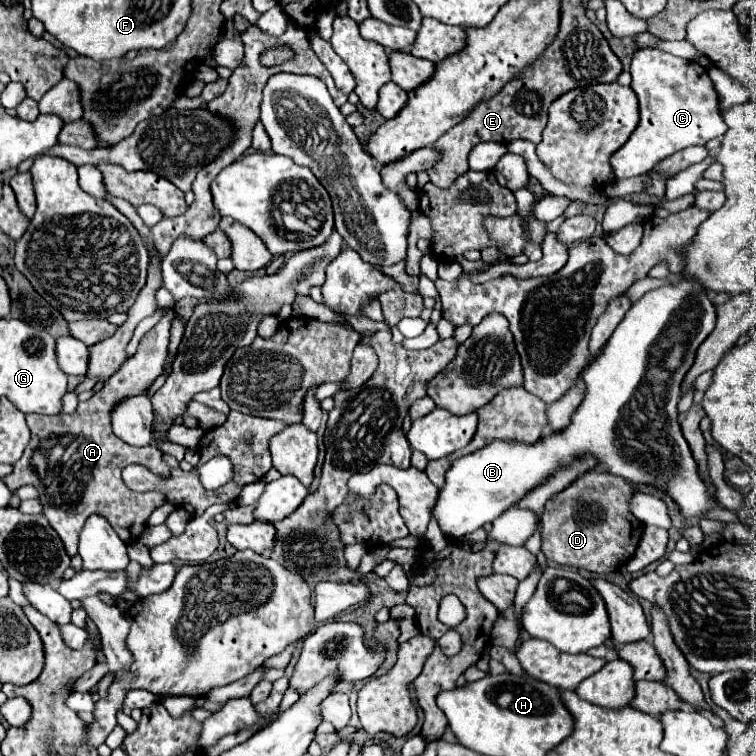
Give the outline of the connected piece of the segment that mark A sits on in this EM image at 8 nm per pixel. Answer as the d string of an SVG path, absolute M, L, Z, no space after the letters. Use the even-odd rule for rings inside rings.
M166 314L142 340L138 352L128 358L120 370L104 382L104 388L96 392L90 400L80 402L76 412L58 414L58 416L36 416L28 414L28 428L32 440L26 446L22 458L14 464L14 472L4 476L4 484L10 490L16 490L24 484L32 484L40 492L40 502L44 506L44 516L50 526L58 532L64 542L68 556L76 556L78 534L84 528L88 516L104 516L116 534L126 542L136 542L146 530L150 514L166 502L164 492L132 492L122 482L120 474L128 464L142 464L150 468L156 476L168 478L170 468L162 460L162 454L154 446L134 448L124 444L112 432L110 412L130 396L144 394L150 384L160 376L170 342L170 320L172 314Z

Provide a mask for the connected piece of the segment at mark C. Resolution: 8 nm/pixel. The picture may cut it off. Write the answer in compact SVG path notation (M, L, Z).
M636 50L632 56L632 90L640 100L640 122L628 142L610 158L616 178L646 174L660 160L688 148L704 146L708 140L724 136L726 124L718 110L716 90L706 68L692 60L676 58L662 50Z

